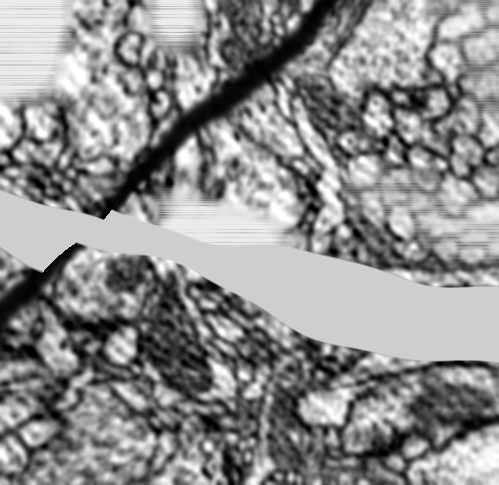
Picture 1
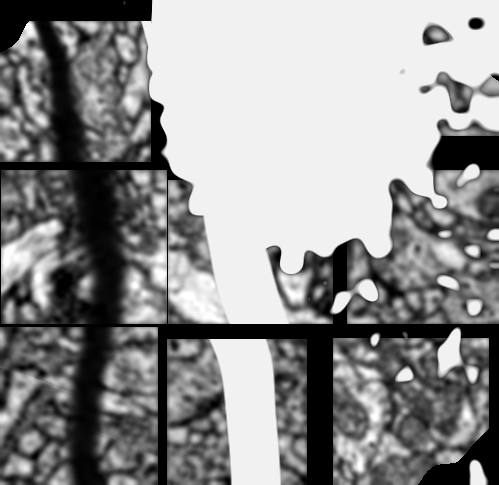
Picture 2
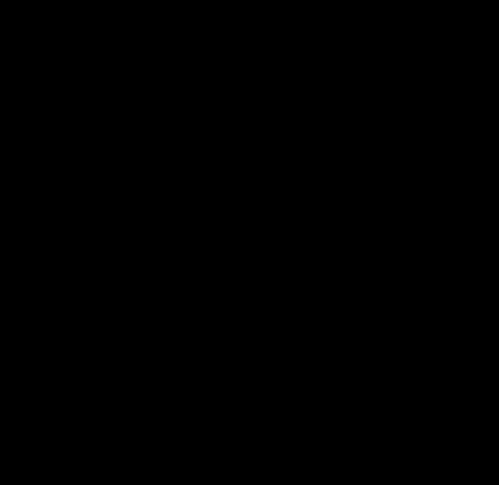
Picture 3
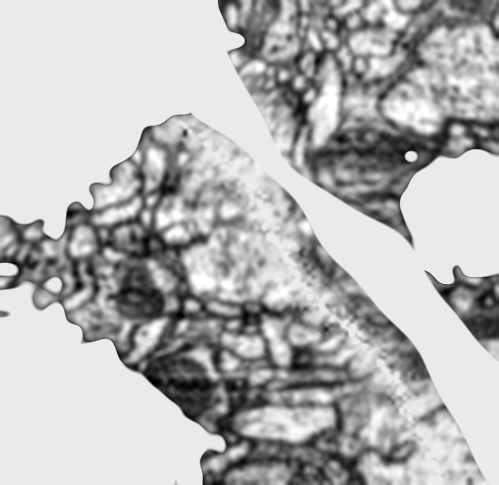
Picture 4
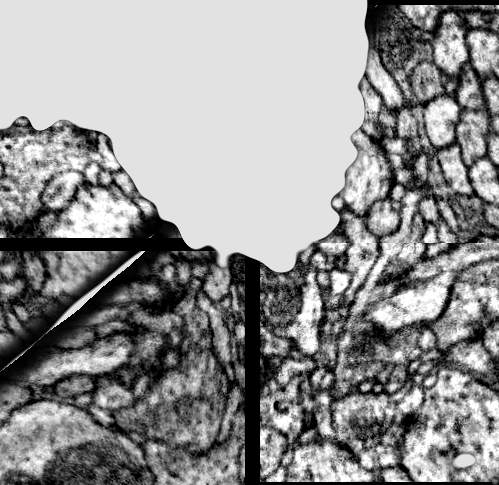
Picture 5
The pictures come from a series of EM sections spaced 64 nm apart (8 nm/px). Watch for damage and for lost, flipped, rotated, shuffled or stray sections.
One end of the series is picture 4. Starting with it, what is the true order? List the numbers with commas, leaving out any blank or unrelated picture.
4, 5, 1, 2

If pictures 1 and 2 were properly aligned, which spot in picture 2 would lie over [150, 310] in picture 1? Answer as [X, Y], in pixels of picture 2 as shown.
[142, 210]

